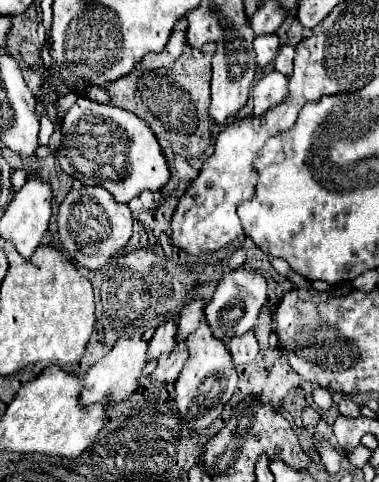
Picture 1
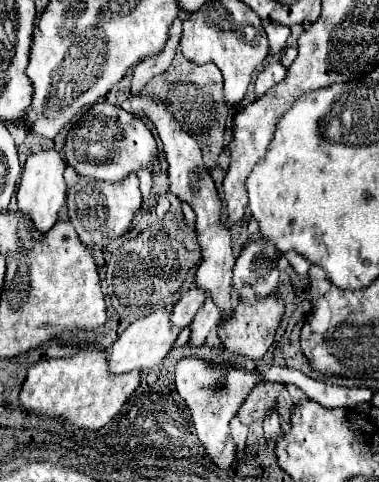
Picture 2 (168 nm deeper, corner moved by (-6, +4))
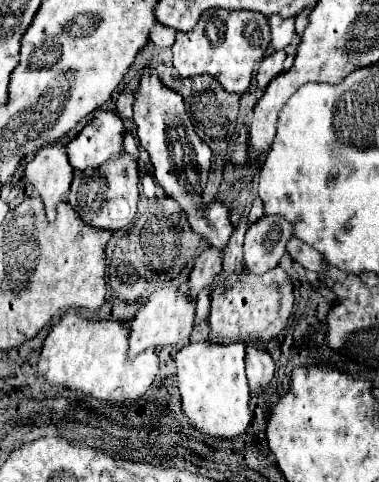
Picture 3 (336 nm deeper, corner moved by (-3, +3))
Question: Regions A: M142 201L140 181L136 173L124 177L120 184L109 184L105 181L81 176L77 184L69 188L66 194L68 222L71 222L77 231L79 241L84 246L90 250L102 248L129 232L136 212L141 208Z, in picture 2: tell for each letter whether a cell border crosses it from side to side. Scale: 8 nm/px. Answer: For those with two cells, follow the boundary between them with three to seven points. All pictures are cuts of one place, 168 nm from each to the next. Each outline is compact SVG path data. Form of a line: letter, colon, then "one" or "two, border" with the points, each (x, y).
A: one

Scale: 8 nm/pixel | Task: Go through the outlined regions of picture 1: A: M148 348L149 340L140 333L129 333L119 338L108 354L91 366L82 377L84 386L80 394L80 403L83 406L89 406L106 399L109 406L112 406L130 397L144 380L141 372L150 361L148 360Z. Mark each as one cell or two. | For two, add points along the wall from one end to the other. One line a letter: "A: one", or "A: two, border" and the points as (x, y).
A: one

